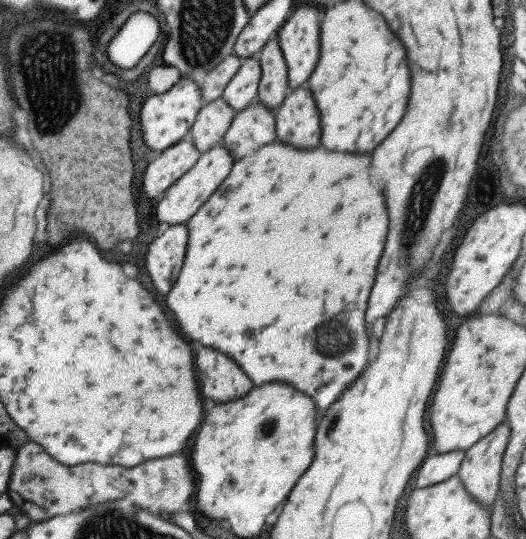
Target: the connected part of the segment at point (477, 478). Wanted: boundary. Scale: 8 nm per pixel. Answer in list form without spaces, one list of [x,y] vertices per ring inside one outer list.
[[[502,422],[473,446],[464,451],[457,477],[461,479],[465,491],[492,511],[497,497],[500,480],[502,456],[509,438],[509,426]]]

